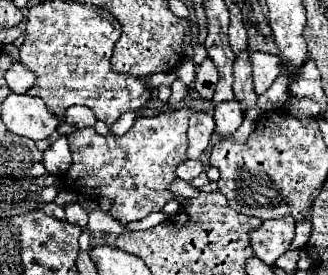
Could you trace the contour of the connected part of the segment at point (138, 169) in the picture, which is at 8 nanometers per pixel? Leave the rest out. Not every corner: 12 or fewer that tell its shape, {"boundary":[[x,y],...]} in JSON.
{"boundary":[[189,107],[69,135],[67,191],[131,223],[173,199]]}

